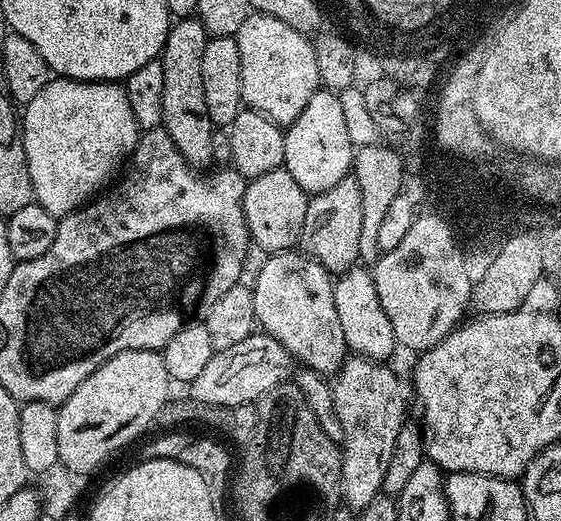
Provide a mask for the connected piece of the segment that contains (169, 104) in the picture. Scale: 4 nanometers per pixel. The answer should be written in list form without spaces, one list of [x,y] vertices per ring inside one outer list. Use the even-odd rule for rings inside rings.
[[[198,17],[178,19],[167,34],[161,55],[165,68],[162,129],[173,140],[177,152],[181,152],[193,168],[203,168],[199,166],[213,159],[213,132],[216,127],[209,120],[209,108],[205,108],[205,88],[201,84],[201,59],[205,56],[208,37]]]

